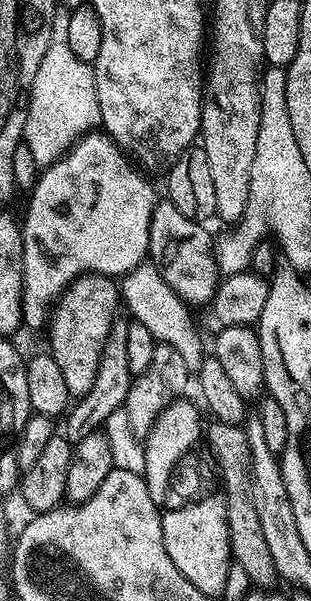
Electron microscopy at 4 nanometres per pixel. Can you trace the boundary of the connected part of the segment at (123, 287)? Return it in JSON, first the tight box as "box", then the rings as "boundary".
{"box":[118,263,206,370],"boundary":[[[142,263],[131,269],[129,273],[123,274],[118,281],[118,297],[123,308],[124,305],[128,308],[127,316],[131,320],[142,323],[142,327],[146,327],[150,335],[154,335],[157,343],[174,347],[174,351],[182,355],[188,370],[200,370],[206,350],[204,350],[204,341],[200,338],[195,323],[192,322],[193,310],[185,305],[183,299],[174,291],[170,291],[170,287],[164,282],[155,265]]]}

